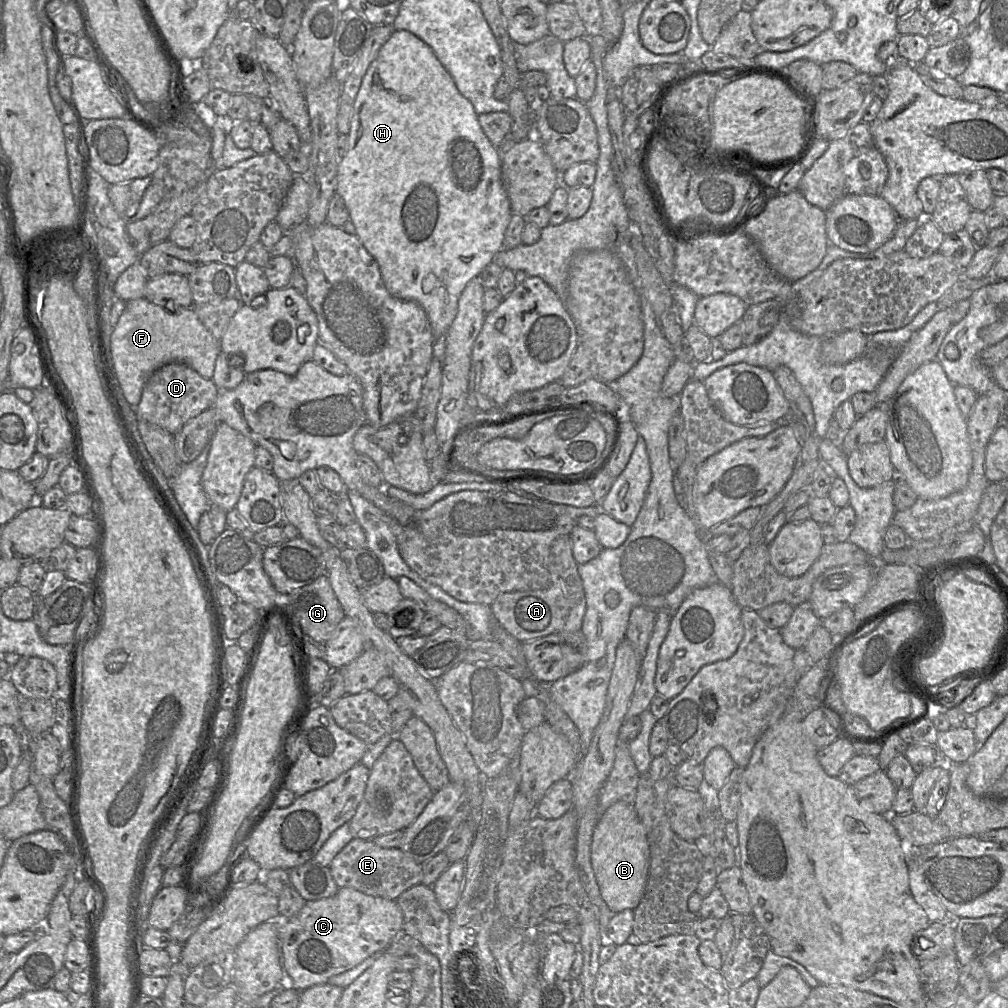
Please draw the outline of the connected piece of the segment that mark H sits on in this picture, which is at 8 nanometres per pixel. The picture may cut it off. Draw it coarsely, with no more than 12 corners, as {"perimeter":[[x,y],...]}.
{"perimeter":[[391,34],[335,192],[443,339],[512,211],[433,50]]}

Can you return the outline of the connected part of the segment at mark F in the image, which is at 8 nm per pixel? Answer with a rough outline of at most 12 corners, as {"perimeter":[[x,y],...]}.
{"perimeter":[[126,301],[111,335],[124,396],[184,363],[211,379],[219,342],[193,307]]}

